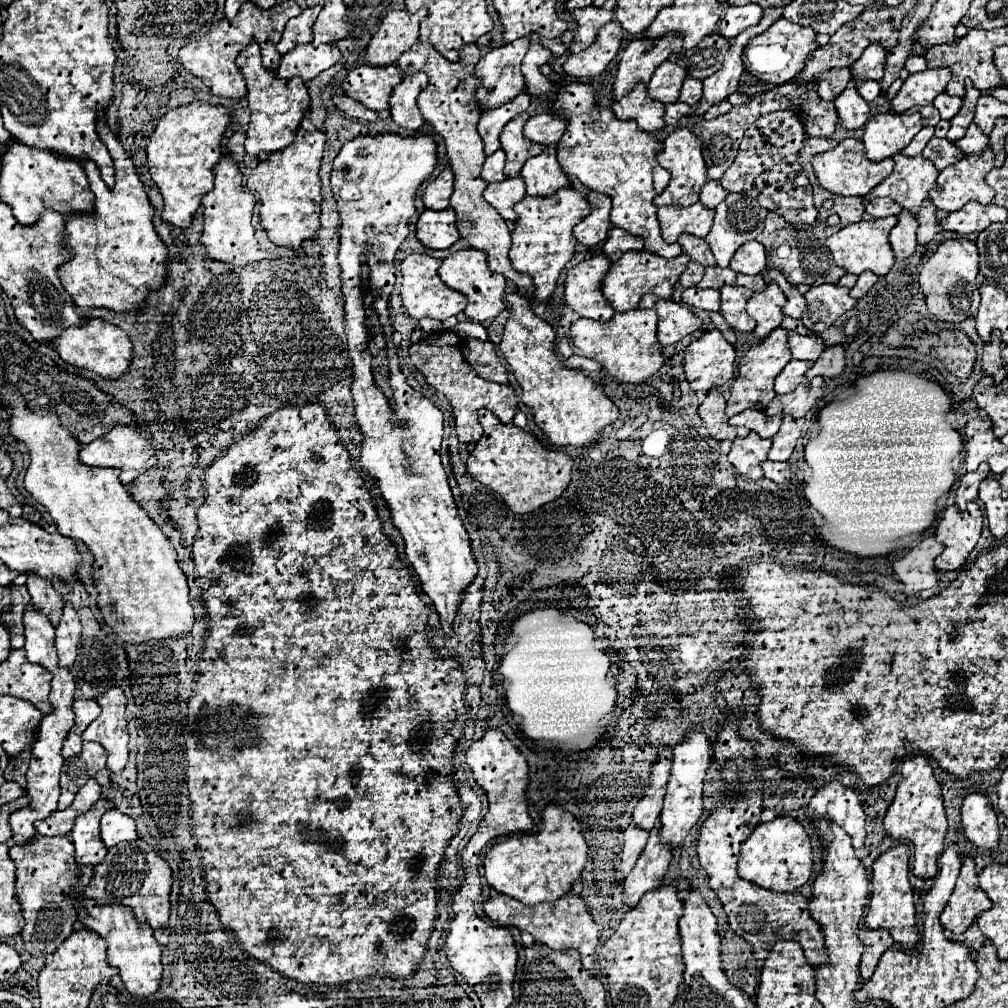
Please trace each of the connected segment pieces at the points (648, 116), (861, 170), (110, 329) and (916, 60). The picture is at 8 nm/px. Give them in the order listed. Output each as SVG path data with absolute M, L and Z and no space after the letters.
M646 84L634 86L624 98L612 100L612 112L618 120L636 120L640 130L660 132L664 126L664 106L654 98L648 98Z
M846 138L842 140L834 150L816 154L812 158L814 172L818 176L818 182L822 188L826 188L832 194L840 196L866 196L872 188L876 188L888 174L894 170L894 160L882 160L882 162L870 162L864 154L864 144L862 140L856 138Z
M98 318L88 320L88 324L72 326L72 328L64 330L62 336L58 336L54 340L54 348L66 364L86 368L104 380L122 378L122 374L128 372L128 366L134 358L134 346L132 346L128 334L124 334L124 330L120 330L118 326L106 324L104 320L98 320Z
M910 56L908 62L906 62L906 70L908 70L910 74L914 74L914 72L924 72L926 68L928 68L928 66L926 66L924 56Z

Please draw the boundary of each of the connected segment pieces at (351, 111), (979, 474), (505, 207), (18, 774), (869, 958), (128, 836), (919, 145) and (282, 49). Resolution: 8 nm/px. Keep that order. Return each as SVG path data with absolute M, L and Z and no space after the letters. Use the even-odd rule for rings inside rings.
M334 96L334 98L332 98L332 104L334 104L338 110L342 110L344 114L348 114L350 118L356 118L356 120L368 120L368 122L374 122L374 120L380 118L378 112L368 110L366 106L362 106L360 102L356 102L356 100L348 98L348 96Z
M980 464L976 472L968 472L960 478L958 488L956 488L956 504L958 506L966 506L970 500L978 498L978 484L988 478L990 474L990 466L988 464Z
M506 178L504 182L488 184L482 196L490 206L494 206L502 214L504 220L514 222L516 220L514 204L526 196L526 186L522 178Z
M28 746L28 750L22 750L20 756L10 756L10 762L4 770L4 778L16 780L22 788L26 788L26 770L28 770L30 756L32 756L32 746Z
M860 930L860 942L864 944L864 954L862 954L862 960L860 960L860 976L864 980L872 978L874 970L876 970L876 964L880 960L880 956L892 948L894 940L890 936L888 930Z
M108 810L102 816L102 842L106 844L106 848L112 848L120 842L134 842L136 838L136 822L130 816L118 810Z
M922 128L918 134L916 134L916 138L912 140L912 144L902 152L902 154L906 154L906 156L916 156L916 154L922 154L922 150L924 150L924 146L928 144L928 140L934 136L934 128Z
M314 6L314 8L302 10L302 14L290 18L286 28L284 28L282 40L276 46L276 50L280 54L286 54L286 52L294 50L298 44L312 42L312 24L314 24L318 12L320 12L320 6Z

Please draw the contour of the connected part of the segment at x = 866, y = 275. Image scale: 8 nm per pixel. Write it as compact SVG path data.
M862 272L862 274L858 276L856 286L850 290L850 296L856 298L856 300L864 298L864 294L866 294L876 282L878 282L878 276L876 276L876 274L872 274L872 272Z

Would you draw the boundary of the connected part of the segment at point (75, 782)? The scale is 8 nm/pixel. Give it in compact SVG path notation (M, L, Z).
M84 742L84 748L78 756L72 756L62 766L60 776L60 800L58 810L66 810L72 802L76 792L98 772L106 766L106 750L96 742Z

